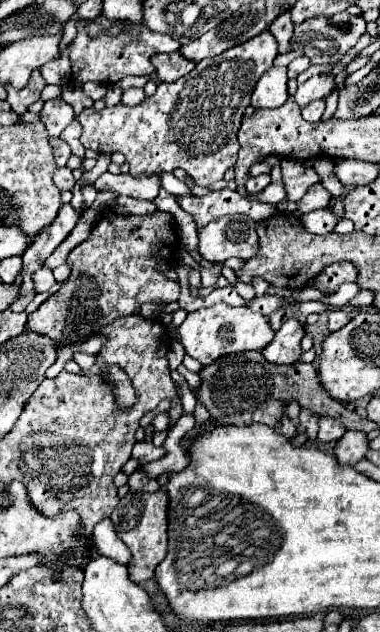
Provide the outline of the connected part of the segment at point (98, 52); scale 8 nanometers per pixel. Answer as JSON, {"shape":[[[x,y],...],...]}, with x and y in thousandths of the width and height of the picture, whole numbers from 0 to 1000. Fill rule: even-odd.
{"shape":[[[218,28],[203,32],[203,57],[182,70],[182,95],[192,98],[192,123],[208,130],[261,130],[261,133],[303,133],[329,120],[387,120],[403,117],[408,108],[397,101],[397,89],[413,82],[461,82],[471,79],[471,66],[461,66],[439,54],[408,54],[387,47],[387,41],[350,38],[334,54],[313,54],[313,60],[292,60],[287,54],[266,54],[261,60],[239,60],[218,47]]]}

